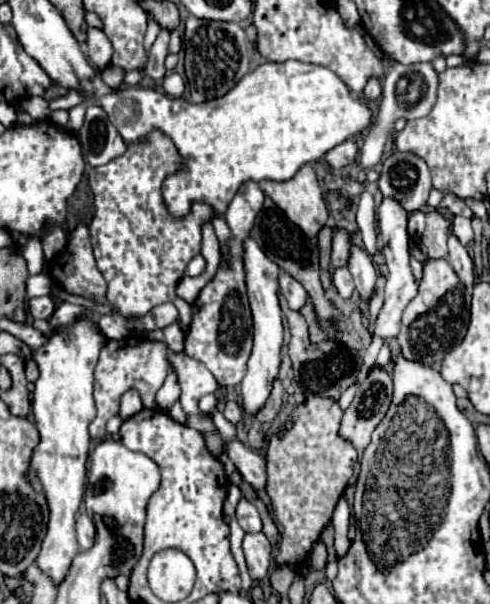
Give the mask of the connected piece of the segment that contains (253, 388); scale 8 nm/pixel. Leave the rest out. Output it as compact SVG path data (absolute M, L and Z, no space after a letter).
M254 237L244 239L244 251L242 251L242 263L246 271L246 287L248 287L248 299L250 299L250 309L254 317L254 349L248 359L248 371L240 383L240 393L244 399L244 411L250 415L264 405L268 399L268 393L272 391L272 381L278 375L280 367L280 349L282 349L282 311L278 305L278 265L272 263Z

